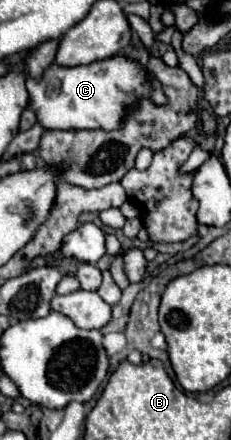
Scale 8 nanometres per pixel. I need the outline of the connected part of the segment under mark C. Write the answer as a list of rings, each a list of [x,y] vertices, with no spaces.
[[[115,55],[77,67],[59,67],[53,63],[41,81],[27,79],[27,89],[31,97],[29,107],[37,113],[37,121],[45,129],[61,131],[115,131],[123,127],[123,111],[127,111],[127,103],[135,103],[139,95],[151,95],[155,103],[167,103],[167,95],[163,95],[159,87],[151,87],[151,79],[147,79],[143,65],[125,55]]]

